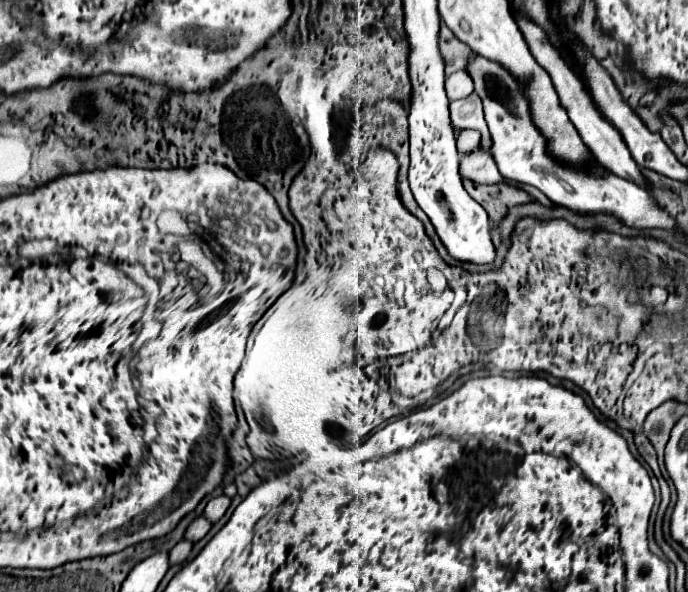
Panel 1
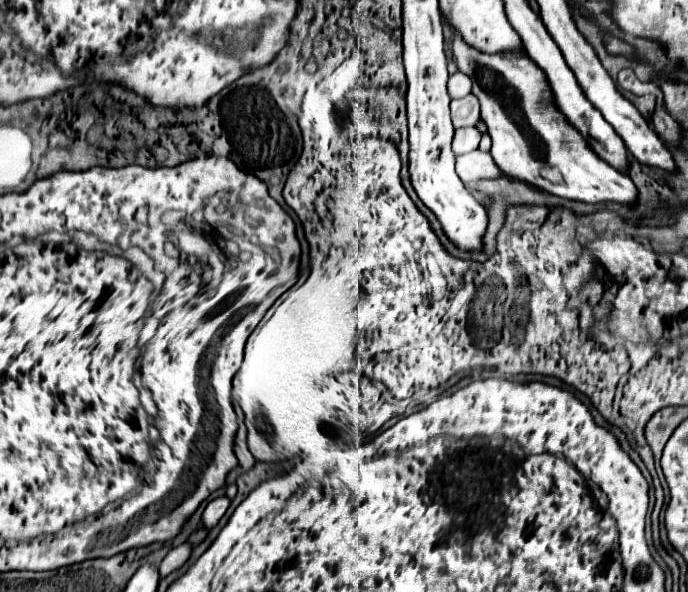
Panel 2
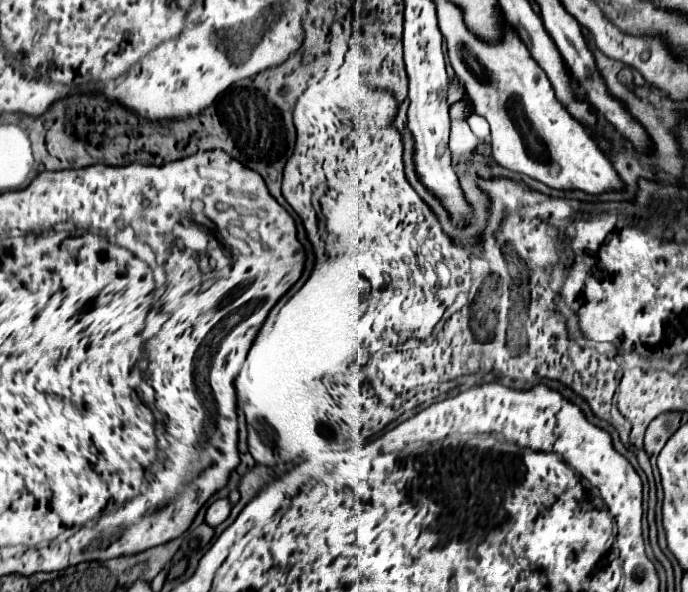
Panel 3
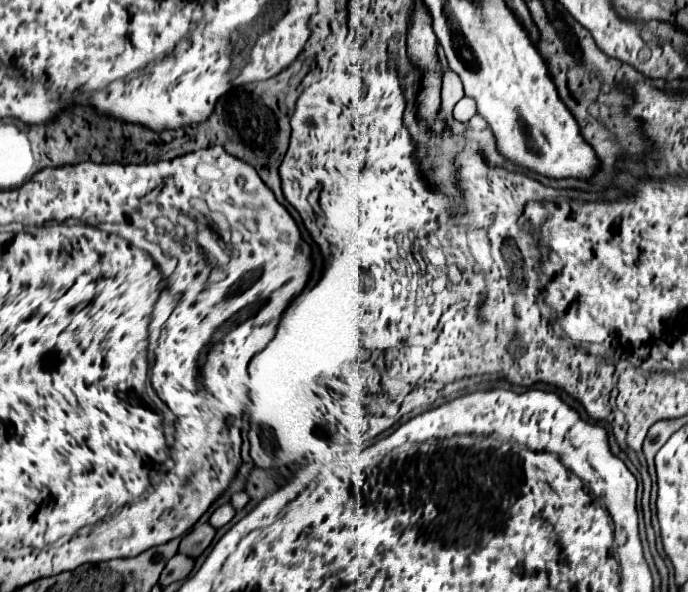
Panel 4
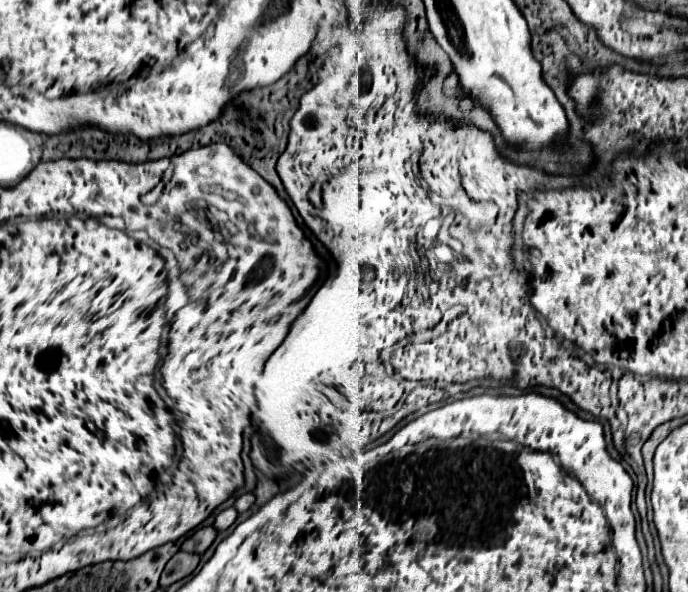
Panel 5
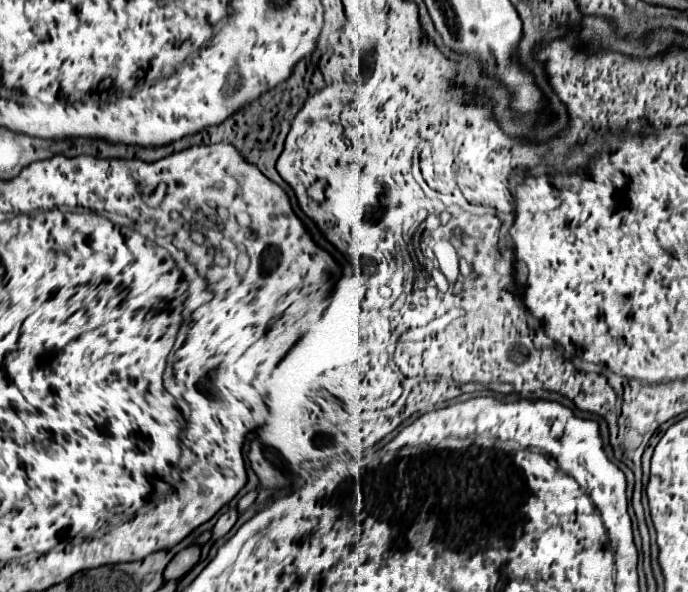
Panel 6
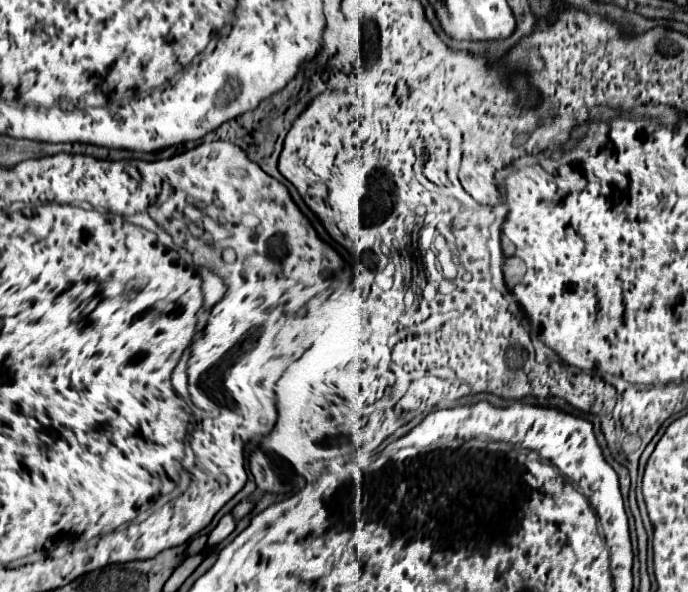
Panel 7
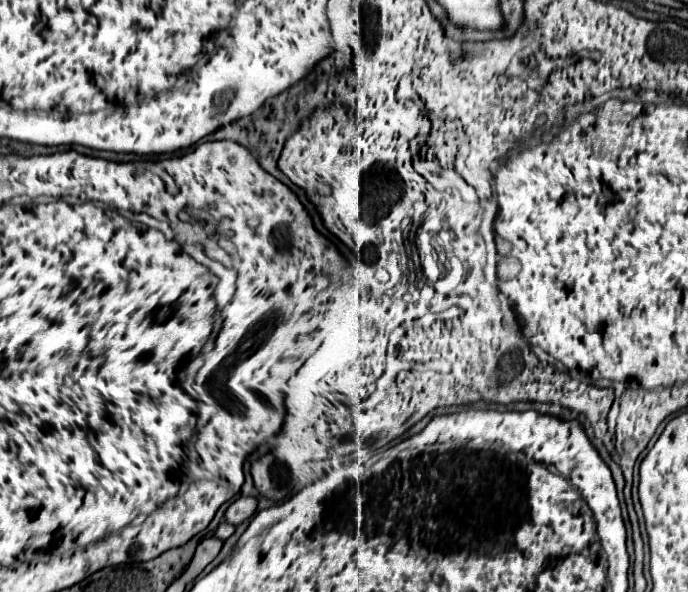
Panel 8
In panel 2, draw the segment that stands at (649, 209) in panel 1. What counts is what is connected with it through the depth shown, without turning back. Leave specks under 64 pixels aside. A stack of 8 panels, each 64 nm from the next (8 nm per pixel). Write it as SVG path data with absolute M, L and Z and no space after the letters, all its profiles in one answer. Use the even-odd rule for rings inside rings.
M454 32L452 52L456 56L458 70L472 78L472 94L476 94L480 100L482 120L488 126L488 134L492 136L492 158L506 176L518 178L522 182L538 186L540 190L544 190L548 194L576 200L576 202L586 202L586 204L616 202L616 204L622 204L628 208L636 206L638 188L634 186L634 182L628 176L614 170L604 160L600 160L588 148L588 144L584 142L580 132L556 108L546 74L526 54L500 54L500 56L498 54L494 54L494 56L482 54L476 48L464 44L456 32Z

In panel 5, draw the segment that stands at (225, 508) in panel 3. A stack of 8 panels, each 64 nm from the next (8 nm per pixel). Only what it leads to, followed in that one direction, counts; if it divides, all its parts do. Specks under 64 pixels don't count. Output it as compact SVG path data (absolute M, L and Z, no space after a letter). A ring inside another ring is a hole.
M234 508L222 510L222 512L214 518L214 528L216 528L216 530L226 530L226 528L230 528L230 526L234 524L236 516L238 516L238 512L236 512Z

